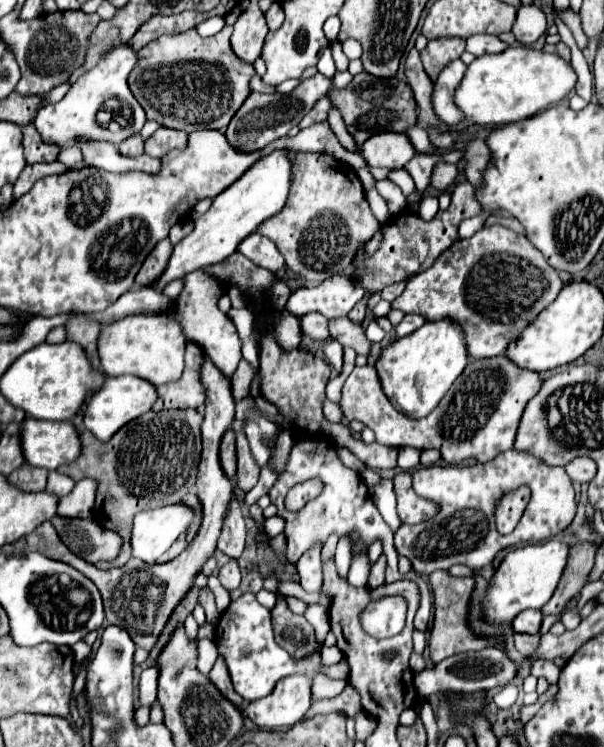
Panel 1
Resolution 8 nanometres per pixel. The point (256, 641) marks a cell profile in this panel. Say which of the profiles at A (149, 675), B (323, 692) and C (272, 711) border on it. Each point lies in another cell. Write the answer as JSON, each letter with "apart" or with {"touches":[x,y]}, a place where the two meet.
{"A":"apart","B":{"touches":[329,676]},"C":{"touches":[277,683]}}

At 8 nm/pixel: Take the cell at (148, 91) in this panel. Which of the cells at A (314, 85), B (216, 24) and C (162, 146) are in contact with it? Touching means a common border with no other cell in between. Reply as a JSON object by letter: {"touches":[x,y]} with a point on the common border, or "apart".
{"A":{"touches":[238,108]},"B":{"touches":[207,36]},"C":{"touches":[175,129]}}

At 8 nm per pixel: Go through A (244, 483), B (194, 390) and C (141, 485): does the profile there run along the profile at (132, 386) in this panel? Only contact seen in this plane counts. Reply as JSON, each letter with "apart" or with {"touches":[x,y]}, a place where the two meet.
{"A":"apart","B":{"touches":[155,399]},"C":{"touches":[115,431]}}

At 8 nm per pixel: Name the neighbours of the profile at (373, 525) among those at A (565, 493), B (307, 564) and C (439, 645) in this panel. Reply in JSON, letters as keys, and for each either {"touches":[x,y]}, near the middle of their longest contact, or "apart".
{"A":{"touches":[393,544]},"B":{"touches":[307,550]},"C":{"touches":[432,595]}}

